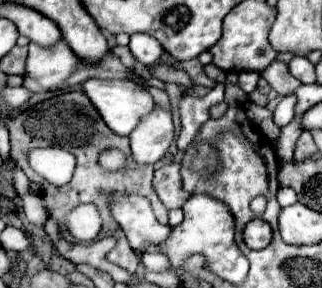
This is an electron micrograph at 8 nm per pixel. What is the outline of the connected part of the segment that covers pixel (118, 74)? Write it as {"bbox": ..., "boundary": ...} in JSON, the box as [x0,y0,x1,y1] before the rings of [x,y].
{"bbox":[23,42,145,92],"boundary":[[[57,42],[51,48],[39,48],[37,44],[29,44],[29,56],[27,56],[27,64],[25,64],[25,74],[23,74],[23,88],[31,90],[31,92],[51,92],[51,90],[67,90],[73,86],[83,84],[89,78],[117,78],[117,80],[131,80],[137,84],[145,84],[145,80],[141,76],[137,76],[131,68],[125,68],[119,58],[105,56],[99,66],[85,66],[79,58],[75,58],[75,54],[71,52],[71,48],[67,48],[67,44]]]}

